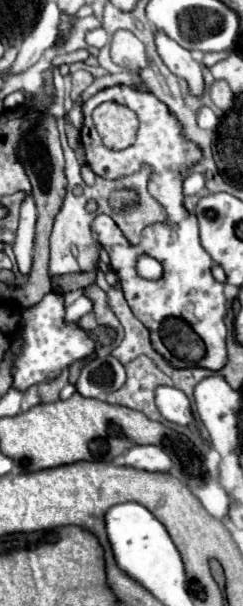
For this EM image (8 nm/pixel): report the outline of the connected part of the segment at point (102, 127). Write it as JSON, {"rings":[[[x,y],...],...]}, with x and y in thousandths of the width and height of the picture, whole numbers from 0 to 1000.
{"rings":[[[481,168],[407,172],[383,182],[383,201],[440,244],[490,248],[556,234],[572,198],[564,188],[506,172]]]}

